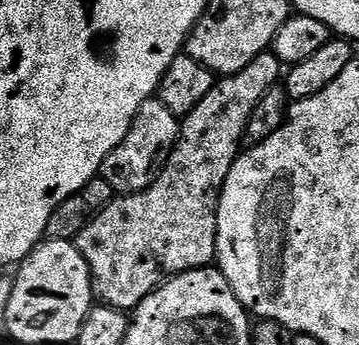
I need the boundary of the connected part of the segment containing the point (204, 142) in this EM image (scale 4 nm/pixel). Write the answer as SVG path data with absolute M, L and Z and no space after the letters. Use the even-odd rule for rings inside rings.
M267 50L252 58L244 70L221 77L212 90L208 90L200 106L196 106L196 110L181 121L178 144L162 173L154 179L154 184L143 192L115 195L111 204L104 206L104 210L96 213L84 230L80 230L76 243L80 254L84 254L84 262L88 262L94 295L101 303L129 313L138 308L148 294L165 284L169 277L197 268L209 268L215 263L218 203L224 178L228 178L228 170L232 170L238 153L243 151L252 110L260 106L260 98L275 88L283 76L284 66L274 57L273 51Z

